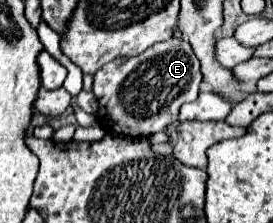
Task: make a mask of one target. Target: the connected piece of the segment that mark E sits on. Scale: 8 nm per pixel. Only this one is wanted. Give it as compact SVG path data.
M172 37L170 41L154 43L138 57L130 57L120 65L104 65L94 75L92 91L98 99L96 121L106 133L132 139L166 131L172 123L178 123L182 103L198 97L200 81L200 61L186 41Z

